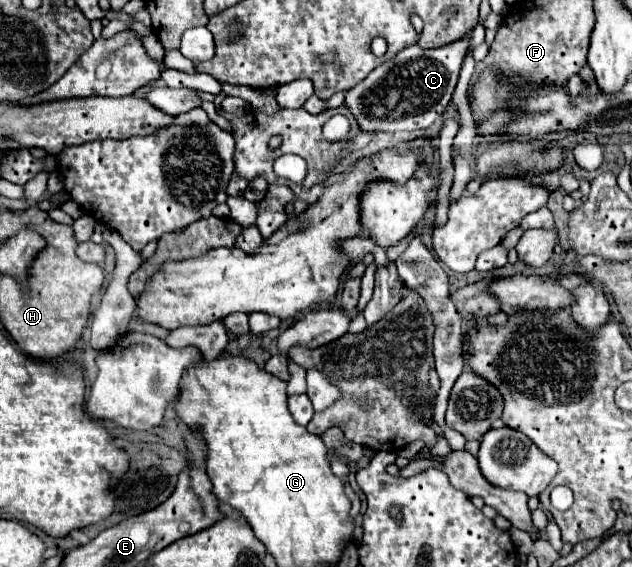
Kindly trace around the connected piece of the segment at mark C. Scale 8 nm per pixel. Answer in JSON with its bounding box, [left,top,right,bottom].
[345,33,471,133]

